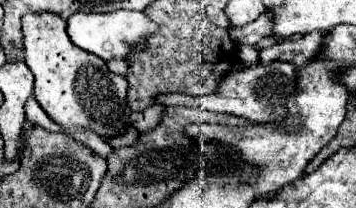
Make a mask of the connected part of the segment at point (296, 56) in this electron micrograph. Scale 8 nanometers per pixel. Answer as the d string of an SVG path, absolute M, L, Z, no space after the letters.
M308 33L298 41L284 41L284 43L276 43L268 49L262 49L258 53L258 63L272 63L272 61L290 61L296 67L302 67L304 63L308 65L314 55L318 53L320 45L322 45L322 37L324 33Z

